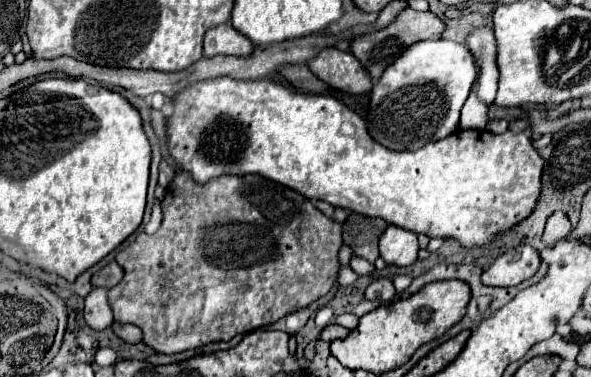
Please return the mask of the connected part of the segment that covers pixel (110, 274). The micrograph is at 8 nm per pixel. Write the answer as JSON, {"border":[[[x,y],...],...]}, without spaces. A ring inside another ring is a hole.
{"border":[[[112,261],[112,263],[108,263],[98,275],[92,277],[92,285],[94,285],[94,287],[112,289],[114,285],[118,285],[118,283],[122,281],[122,277],[124,277],[122,267],[120,267],[116,261]]]}

